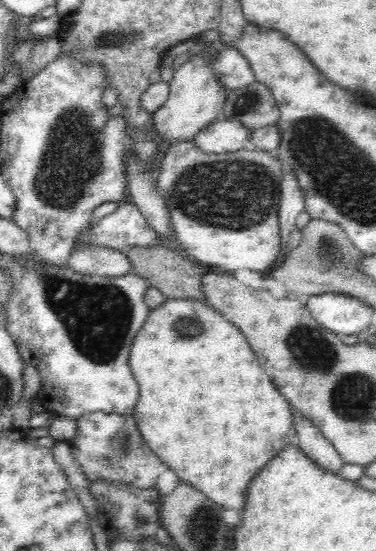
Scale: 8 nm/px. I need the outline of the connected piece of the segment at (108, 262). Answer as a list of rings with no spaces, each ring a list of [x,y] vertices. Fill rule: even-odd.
[[[80,235],[73,240],[68,265],[84,274],[119,277],[132,273],[132,261],[128,259],[126,250],[82,241]]]

